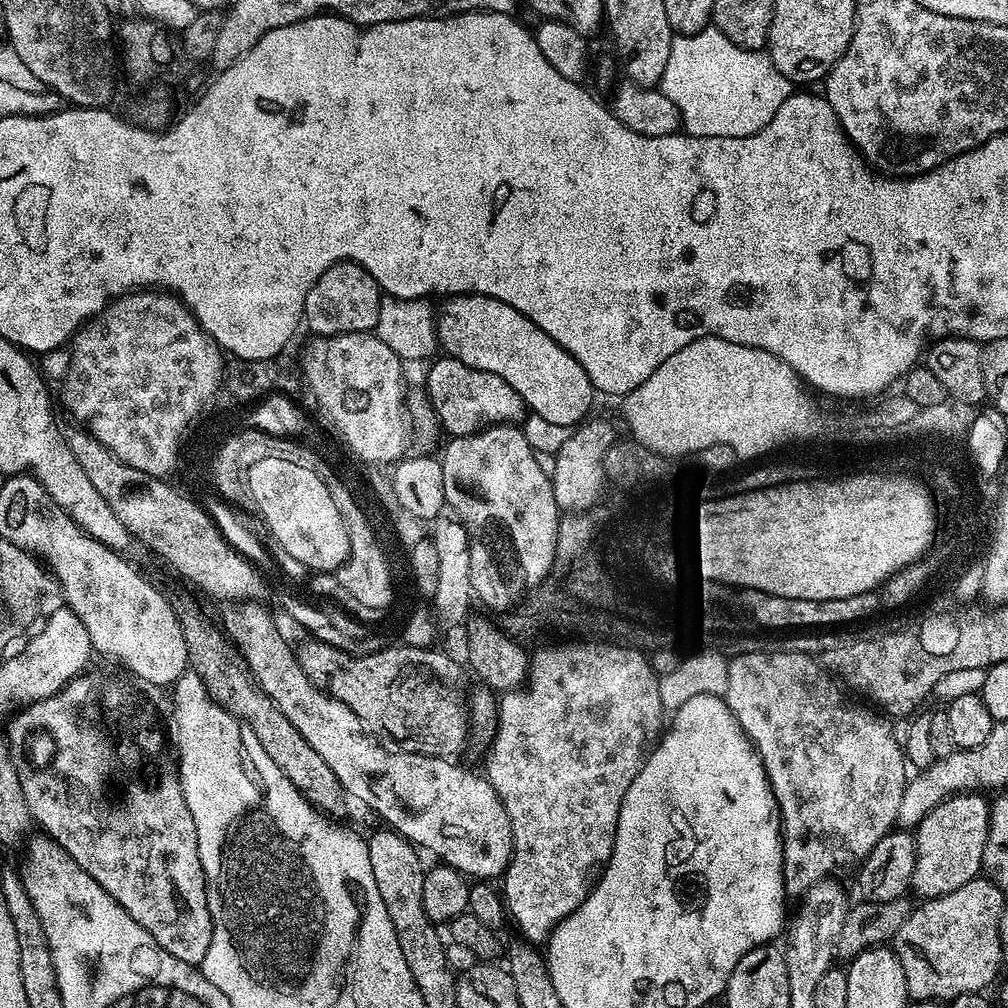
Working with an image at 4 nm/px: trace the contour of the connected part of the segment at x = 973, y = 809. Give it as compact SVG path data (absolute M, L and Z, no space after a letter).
M979 791L950 796L916 825L916 857L910 888L920 898L933 900L945 896L950 894L950 890L958 890L958 886L966 886L966 882L981 875L990 804L980 796L983 795Z

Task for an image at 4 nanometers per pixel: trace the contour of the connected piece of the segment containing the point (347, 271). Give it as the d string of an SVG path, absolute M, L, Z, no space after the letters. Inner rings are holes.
M340 260L332 264L310 286L304 303L303 323L308 324L309 333L335 334L338 332L372 332L378 322L379 304L382 299L380 283L371 276L361 264L355 264L353 260Z

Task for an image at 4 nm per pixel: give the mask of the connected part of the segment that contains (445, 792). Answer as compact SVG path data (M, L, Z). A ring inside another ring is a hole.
M240 602L224 616L223 631L227 639L234 645L239 656L248 666L248 671L260 688L286 714L286 718L294 724L294 730L302 734L302 738L318 752L322 762L334 770L334 778L338 778L341 788L349 797L361 800L368 808L373 808L386 821L393 824L395 831L410 841L418 844L428 852L441 856L443 863L449 868L468 878L503 877L512 860L512 831L510 818L506 818L506 808L498 798L494 786L487 778L480 780L463 772L456 764L450 764L444 756L417 756L411 752L392 750L387 752L385 745L369 729L361 724L357 716L340 700L335 700L327 692L318 689L306 678L306 674L297 663L293 649L288 648L286 641L280 637L272 616L258 602Z

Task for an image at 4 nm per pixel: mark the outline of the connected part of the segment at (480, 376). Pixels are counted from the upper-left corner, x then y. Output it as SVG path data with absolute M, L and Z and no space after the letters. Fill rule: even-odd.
M444 354L441 357L441 360L433 359L428 364L433 363L428 368L426 395L432 409L436 411L437 420L447 431L449 428L452 436L469 436L493 424L515 425L525 415L524 400L518 390L510 386L510 382L502 382L498 374L474 370L450 355Z

